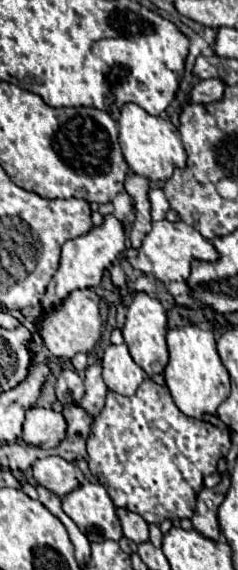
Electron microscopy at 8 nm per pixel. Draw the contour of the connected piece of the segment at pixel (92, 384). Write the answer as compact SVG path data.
M99 360L85 370L85 388L87 388L87 392L85 392L83 400L81 400L81 408L91 418L95 418L95 416L101 414L101 410L105 406L105 394L107 394L107 386L103 384L103 378L101 378Z

